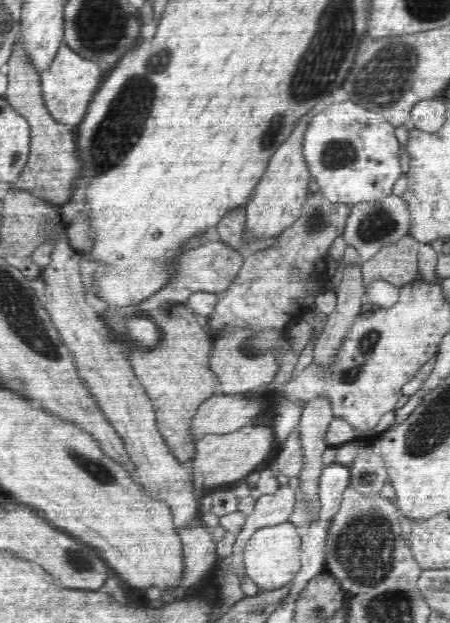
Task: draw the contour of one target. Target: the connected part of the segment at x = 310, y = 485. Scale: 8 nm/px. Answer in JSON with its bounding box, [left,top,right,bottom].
[296,397,334,521]

